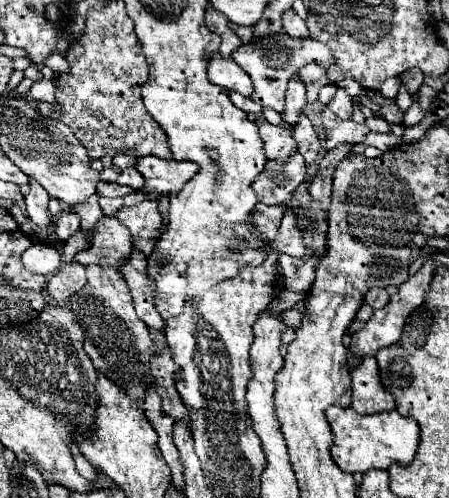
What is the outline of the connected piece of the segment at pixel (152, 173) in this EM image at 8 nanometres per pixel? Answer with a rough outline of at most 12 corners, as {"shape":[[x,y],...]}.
{"shape":[[137,159],[141,191],[169,195],[197,173],[189,161]]}

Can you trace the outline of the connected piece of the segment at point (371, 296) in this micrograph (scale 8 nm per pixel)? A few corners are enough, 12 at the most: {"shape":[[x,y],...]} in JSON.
{"shape":[[381,287],[365,293],[365,303],[373,309],[385,307],[389,293]]}

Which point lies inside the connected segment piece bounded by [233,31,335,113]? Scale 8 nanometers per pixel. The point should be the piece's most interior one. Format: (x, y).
(270, 62)

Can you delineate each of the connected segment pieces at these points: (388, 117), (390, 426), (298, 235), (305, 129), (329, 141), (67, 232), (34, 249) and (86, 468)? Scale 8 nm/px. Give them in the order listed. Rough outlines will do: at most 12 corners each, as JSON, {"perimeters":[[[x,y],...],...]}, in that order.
{"perimeters":[[[381,91],[369,93],[377,99],[381,115],[391,125],[403,125],[405,113],[395,99],[385,97]],[[331,405],[331,457],[345,473],[407,465],[415,419]],[[295,205],[281,219],[271,249],[301,257],[305,229]],[[301,113],[293,127],[297,151],[311,165],[321,151],[315,127]],[[323,111],[325,149],[363,143],[369,127]],[[73,211],[59,215],[55,233],[67,241],[79,231],[79,217]],[[45,243],[23,253],[31,273],[51,275],[59,269],[57,249]],[[71,445],[77,471],[87,479],[95,477],[95,469],[83,459],[79,447]]]}

